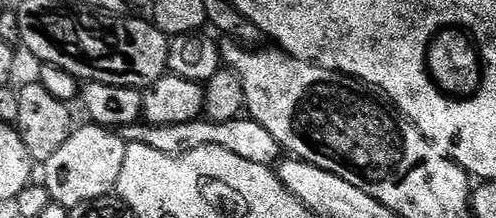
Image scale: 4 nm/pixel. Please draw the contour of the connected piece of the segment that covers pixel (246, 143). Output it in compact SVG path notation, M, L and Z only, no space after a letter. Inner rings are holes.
M199 118L192 122L180 122L176 126L156 126L139 122L129 124L121 129L120 135L127 144L143 144L152 146L152 150L160 150L160 154L172 154L183 156L192 150L200 150L204 146L220 146L224 150L232 150L232 154L244 158L248 162L256 162L260 166L274 166L283 159L284 150L260 122L249 118L239 118L228 122L212 122L205 118Z

